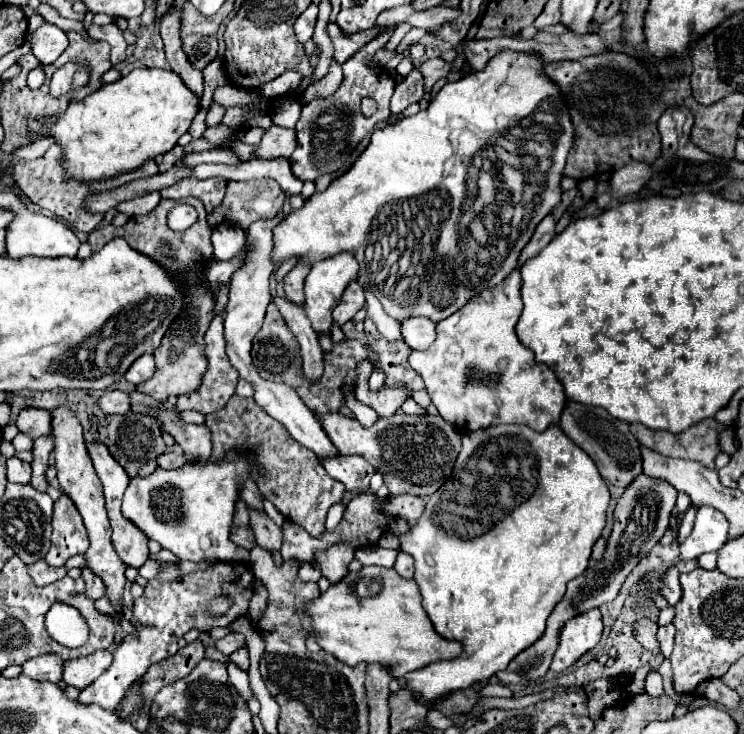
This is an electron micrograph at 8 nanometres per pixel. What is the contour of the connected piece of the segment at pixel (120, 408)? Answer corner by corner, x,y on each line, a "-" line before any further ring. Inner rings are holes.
108,390
108,394
98,400
98,404
106,414
126,414
130,410
130,396
122,390

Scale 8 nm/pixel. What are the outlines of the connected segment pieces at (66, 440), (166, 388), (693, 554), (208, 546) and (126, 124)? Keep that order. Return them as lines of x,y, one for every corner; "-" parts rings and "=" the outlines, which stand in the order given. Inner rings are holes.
56,408
52,412
52,436
56,442
56,450
54,450
54,458
56,458
56,470
58,470
58,482
60,488
66,496
70,496
74,500
74,504
78,506
78,512
82,514
84,526
88,530
88,540
90,546
84,554
86,558
86,568
90,568
96,576
102,578
104,586
106,586
106,598
110,600
114,614
110,614
112,618
120,620
120,608
122,608
122,592
124,592
124,584
126,584
126,564
116,556
116,550
112,546
110,534
110,520
106,514
106,506
104,506
104,494
102,494
102,484
92,468
92,462
88,460
88,450
86,450
86,442
82,436
82,426
78,422
78,418
72,414
72,410
68,408
=
188,198
184,202
198,210
198,220
188,228
188,230
192,230
192,228
198,230
198,240
196,242
190,242
192,234
188,230
174,232
166,224
168,212
178,204
176,200
162,200
150,214
134,216
122,228
114,228
112,224
110,226
100,226
94,232
90,232
90,238
88,238
88,244
92,246
92,252
102,250
102,246
108,244
114,238
124,238
132,248
136,248
138,252
142,252
144,256
148,256
156,264
160,264
174,278
174,282
180,286
180,290
184,294
186,306
184,306
182,316
178,316
172,322
170,330
162,338
160,348
154,350
156,374
148,382
138,384
138,392
144,392
144,394
152,396
154,400
158,400
158,402
166,402
168,396
180,396
180,394
194,392
202,384
202,376
206,372
204,334
208,330
208,324
214,318
214,304
216,304
216,296
212,296
212,290
208,288
208,284
204,280
204,268
206,268
208,260
214,258
214,248
212,248
212,242
210,242
212,228
206,222
206,210
204,210
204,204
200,200
=
700,506
690,536
680,544
678,560
688,562
696,560
706,552
720,550
728,540
726,532
728,532
728,522
724,520
722,512
718,512
712,506
=
230,452
230,458
226,458
222,462
210,462
208,460
206,464
198,462
192,466
184,466
180,470
156,468
148,476
130,478
130,484
128,484
124,498
122,498
122,514
126,520
136,524
136,528
140,528
150,540
156,540
162,548
172,550
172,554
176,554
180,560
190,560
190,562
202,562
202,560
248,562
248,556
250,556
248,550
230,542
230,526
232,526
232,518
234,518
234,504
240,498
238,486
242,484
242,480
250,478
250,470
254,470
254,466
250,464
248,454
236,454
236,452
-
170,490
178,490
178,494
180,494
180,506
178,506
180,516
176,520
170,520
170,514
166,516
=
134,68
130,74
122,76
114,84
102,84
96,92
80,102
70,102
64,114
52,116
48,136
62,148
62,166
66,180
78,182
100,182
112,180
114,176
138,170
144,162
154,160
160,154
172,150
178,138
190,128
198,112
198,100
188,92
180,76
162,68

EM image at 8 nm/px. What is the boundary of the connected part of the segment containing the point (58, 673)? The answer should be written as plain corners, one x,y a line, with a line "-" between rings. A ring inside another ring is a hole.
44,654
44,656
38,656
38,658
32,658
28,660
22,668
28,678
34,678
34,680
50,680
50,682
60,682
62,680
62,664
64,660
60,660
58,656
54,654

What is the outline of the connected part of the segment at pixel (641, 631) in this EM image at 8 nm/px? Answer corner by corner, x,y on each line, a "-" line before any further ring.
640,618
638,624
636,624
636,638
640,640
640,644
646,648
646,650
660,650
658,642
656,642
656,630
658,630
658,624
648,620
648,618

